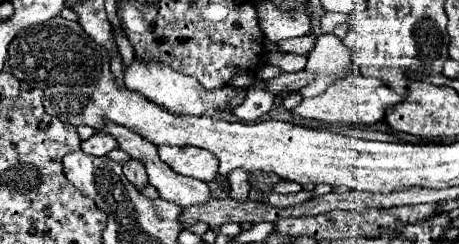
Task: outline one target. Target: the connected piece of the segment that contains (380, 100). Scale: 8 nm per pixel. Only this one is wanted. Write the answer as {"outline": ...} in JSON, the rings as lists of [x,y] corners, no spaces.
{"outline":[[[346,77],[334,81],[322,95],[314,99],[304,99],[298,107],[292,109],[294,115],[300,115],[304,119],[314,121],[326,121],[326,123],[354,123],[354,125],[372,125],[376,121],[384,119],[384,111],[396,103],[400,103],[404,97],[394,93],[386,83],[380,83],[380,79],[368,79],[368,77]]]}

